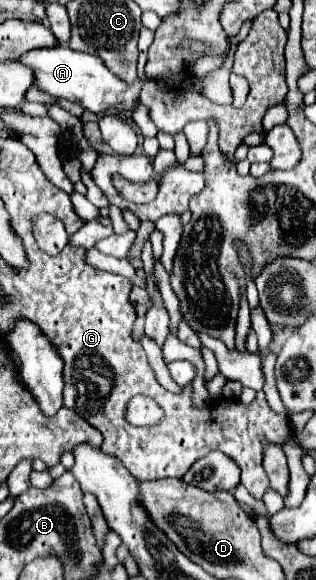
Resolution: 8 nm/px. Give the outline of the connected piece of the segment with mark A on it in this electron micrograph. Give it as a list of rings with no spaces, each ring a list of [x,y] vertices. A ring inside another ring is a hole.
[[[64,45],[32,49],[30,53],[24,53],[18,61],[34,71],[34,81],[38,89],[42,89],[44,93],[56,99],[74,101],[92,113],[102,113],[110,107],[130,111],[140,99],[140,89],[142,89],[140,79],[134,81],[134,85],[126,85],[124,81],[120,81],[120,77],[112,77],[112,73],[106,69],[106,65],[102,65],[102,61],[98,61],[98,57],[88,53],[78,53]]]

